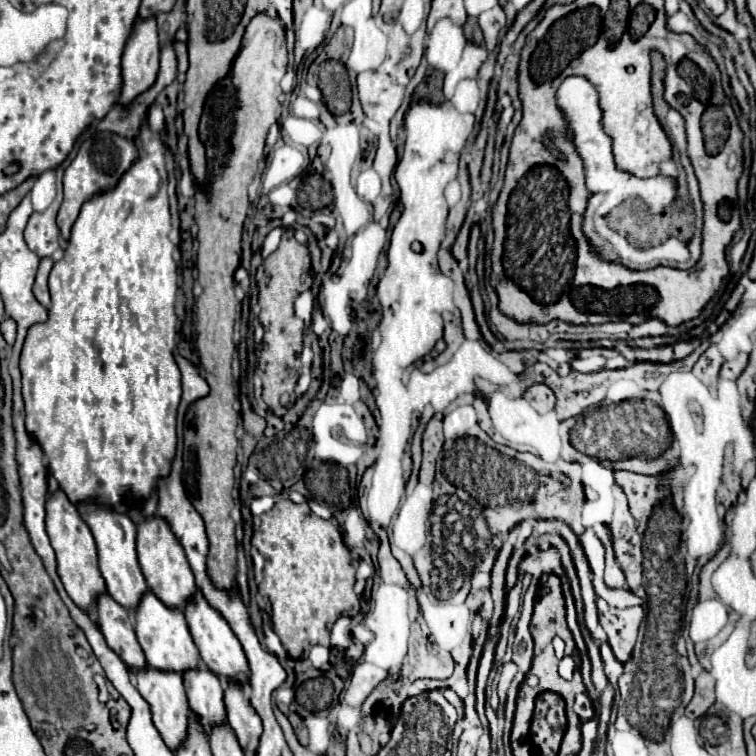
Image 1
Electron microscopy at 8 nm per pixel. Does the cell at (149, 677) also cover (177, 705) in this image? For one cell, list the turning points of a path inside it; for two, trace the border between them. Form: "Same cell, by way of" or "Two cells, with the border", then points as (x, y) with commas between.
Same cell, by way of (176, 699)

